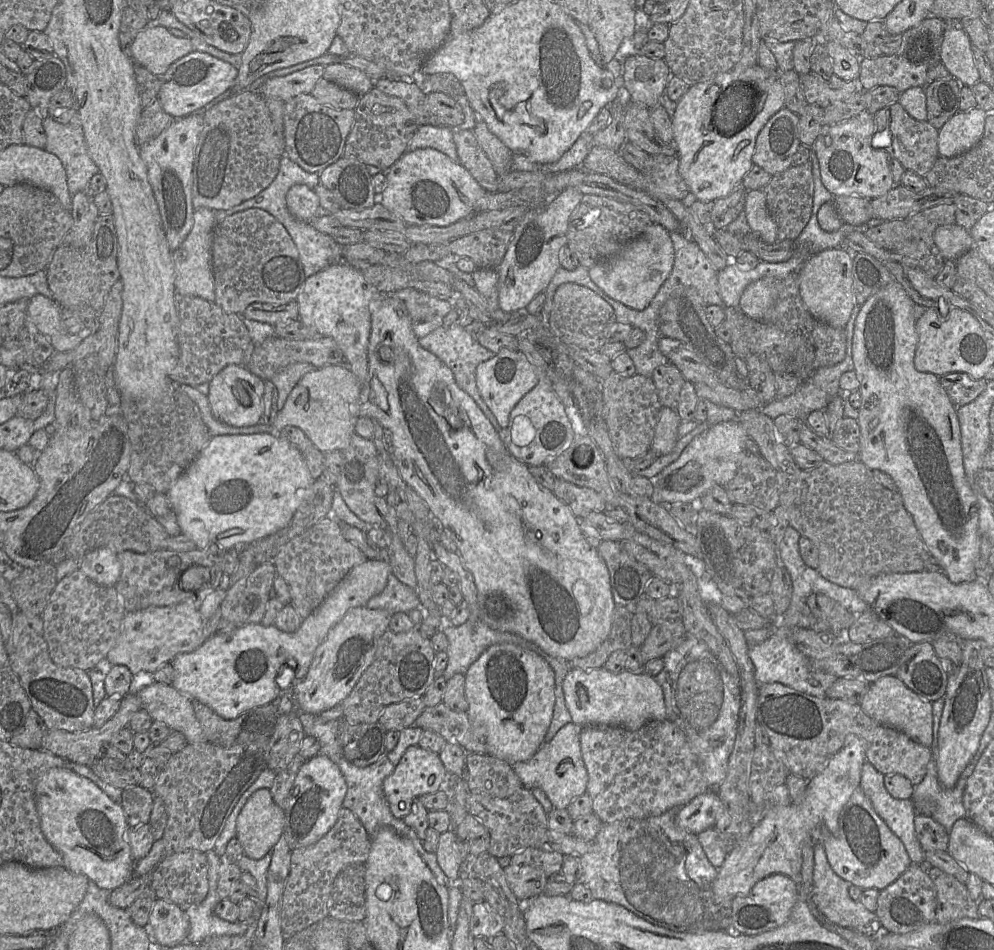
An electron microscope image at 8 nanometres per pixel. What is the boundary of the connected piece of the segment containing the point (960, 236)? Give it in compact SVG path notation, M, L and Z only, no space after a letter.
M956 223L938 227L934 233L934 240L946 260L957 260L974 247L971 233Z

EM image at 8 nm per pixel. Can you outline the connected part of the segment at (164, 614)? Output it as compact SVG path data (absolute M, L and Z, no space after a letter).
M179 603L172 606L148 607L144 610L127 612L122 623L121 632L115 645L106 656L111 665L124 665L136 676L139 672L153 674L159 667L170 663L176 655L196 650L208 638L205 638L207 619L203 618L194 603Z

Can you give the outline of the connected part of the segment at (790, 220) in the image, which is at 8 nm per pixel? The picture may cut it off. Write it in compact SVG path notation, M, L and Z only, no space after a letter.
M812 162L792 166L788 170L772 175L772 179L762 190L766 197L769 212L777 224L778 241L795 241L808 224L813 209L814 180Z

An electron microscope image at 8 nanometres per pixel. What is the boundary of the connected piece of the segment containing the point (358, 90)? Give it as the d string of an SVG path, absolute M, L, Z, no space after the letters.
M344 64L325 66L322 78L350 90L358 96L362 96L374 88L374 81L364 72Z

